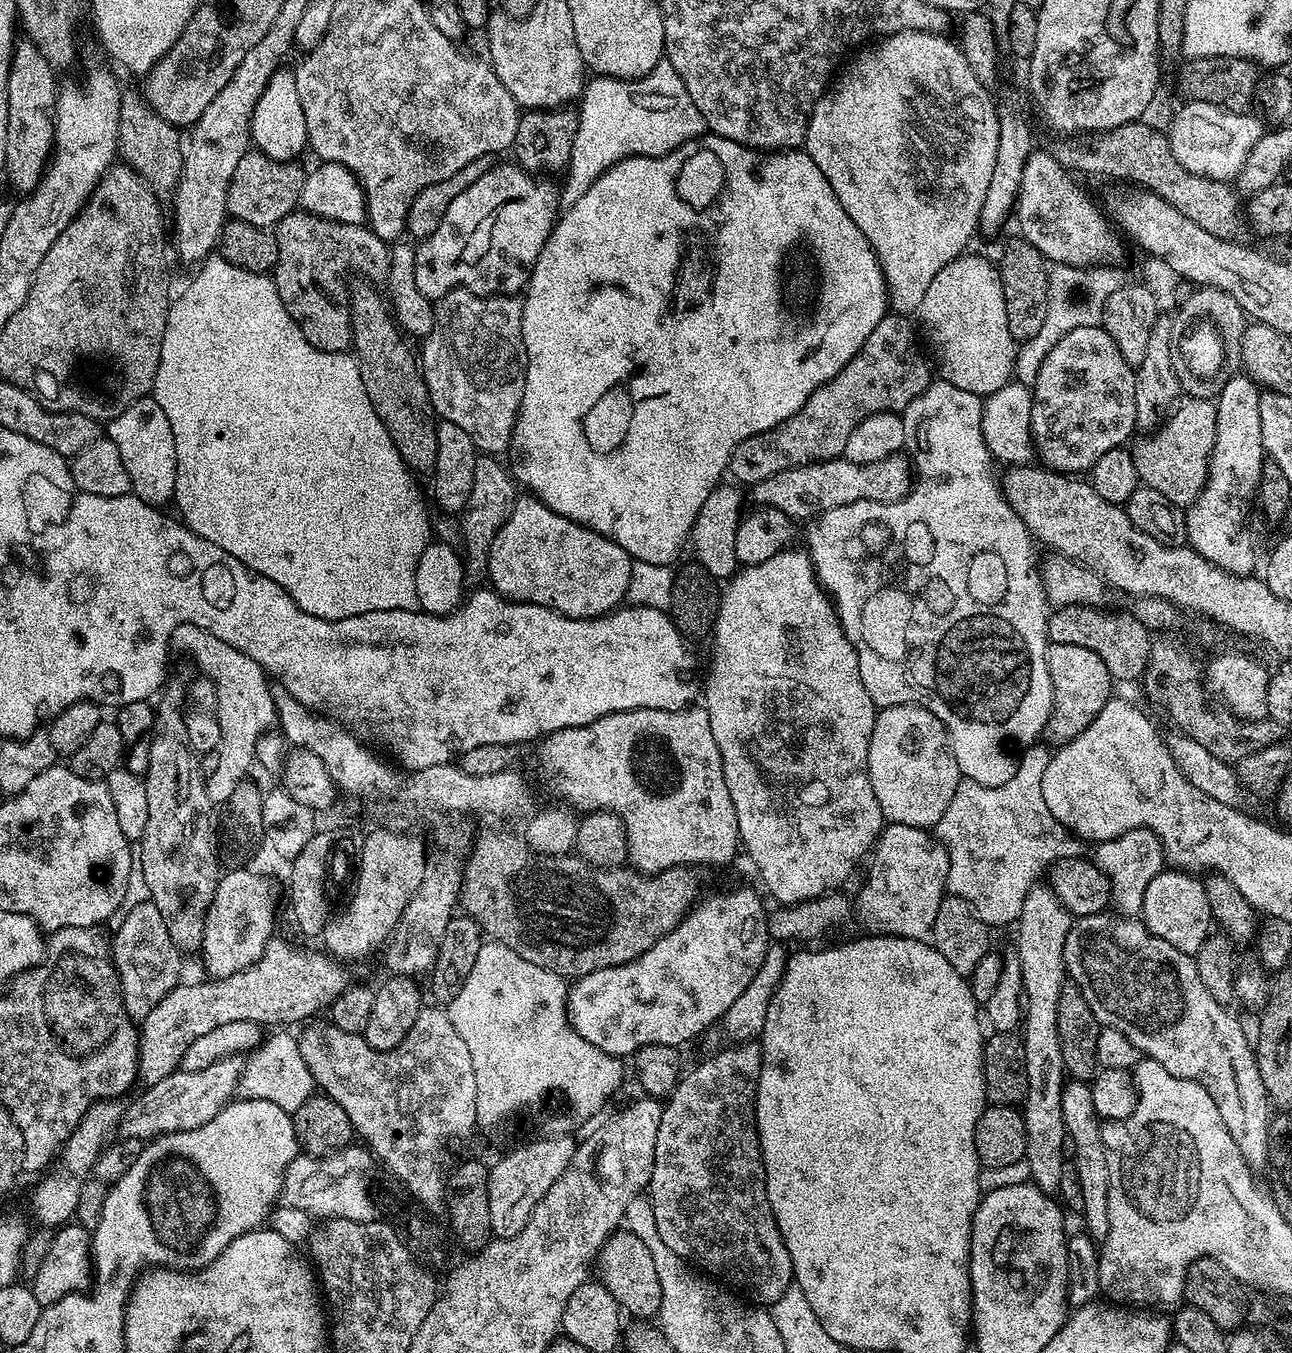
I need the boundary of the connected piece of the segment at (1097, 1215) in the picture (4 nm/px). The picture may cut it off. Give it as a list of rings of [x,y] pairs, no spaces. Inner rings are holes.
[[[1069,1079],[1062,1090],[1062,1122],[1068,1131],[1070,1163],[1078,1170],[1082,1185],[1082,1219],[1086,1232],[1103,1242],[1110,1230],[1110,1166],[1106,1166],[1106,1146],[1102,1142],[1102,1121],[1094,1110],[1092,1086],[1087,1080]]]

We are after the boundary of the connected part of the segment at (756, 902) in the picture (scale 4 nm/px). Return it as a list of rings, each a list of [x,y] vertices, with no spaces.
[[[732,888],[729,892],[716,892],[713,896],[707,896],[705,895],[696,907],[682,918],[680,925],[674,930],[670,930],[670,934],[666,934],[661,940],[654,942],[654,946],[650,946],[650,950],[646,950],[646,954],[642,954],[622,966],[610,966],[606,970],[594,970],[594,974],[579,977],[569,987],[568,1022],[576,1033],[589,1040],[594,1046],[598,1046],[598,1050],[602,1050],[606,1054],[621,1058],[632,1058],[635,1057],[639,1048],[645,1048],[651,1044],[681,1046],[680,1044],[686,1043],[687,1040],[702,1035],[715,1020],[716,1023],[723,1021],[726,1010],[730,1010],[730,1006],[734,1006],[734,1002],[738,1002],[738,994],[742,994],[742,990],[746,990],[746,986],[750,986],[754,974],[758,974],[758,966],[762,966],[762,958],[766,958],[770,947],[768,912],[766,907],[764,908],[763,902],[760,901],[759,894],[752,888]]]

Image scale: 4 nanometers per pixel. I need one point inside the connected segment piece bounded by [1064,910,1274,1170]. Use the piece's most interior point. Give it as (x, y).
(1136, 983)

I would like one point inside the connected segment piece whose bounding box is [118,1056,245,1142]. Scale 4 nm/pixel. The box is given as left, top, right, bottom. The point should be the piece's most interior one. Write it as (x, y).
(185, 1100)

